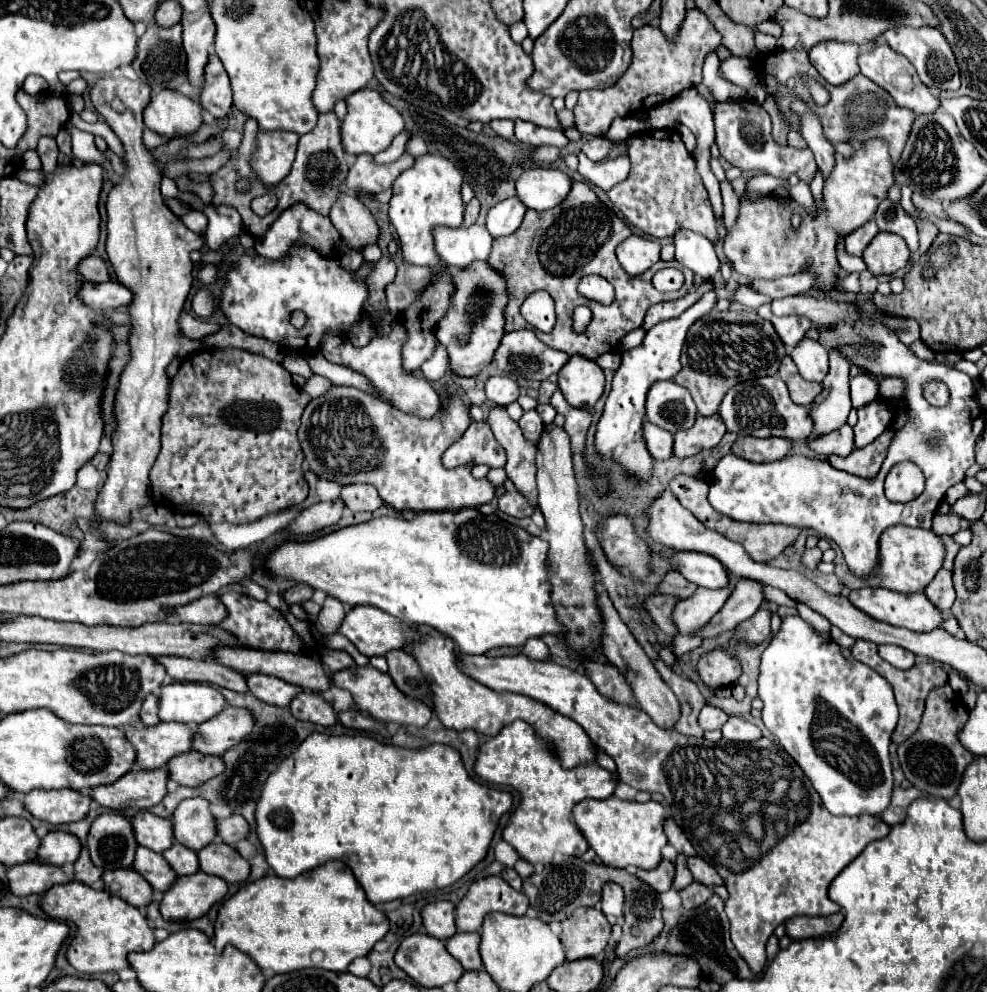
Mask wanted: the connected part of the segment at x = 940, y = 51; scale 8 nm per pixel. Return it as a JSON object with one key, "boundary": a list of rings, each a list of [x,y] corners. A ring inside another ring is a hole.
{"boundary":[[[891,28],[883,34],[885,42],[899,54],[903,54],[917,70],[923,84],[937,90],[957,90],[959,88],[959,66],[955,54],[947,44],[945,36],[937,28]]]}

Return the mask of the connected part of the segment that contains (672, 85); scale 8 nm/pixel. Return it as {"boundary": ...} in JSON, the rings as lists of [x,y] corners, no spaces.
{"boundary":[[[699,8],[689,10],[685,22],[681,24],[681,32],[677,42],[667,42],[659,28],[643,26],[637,28],[631,40],[633,46],[633,64],[625,72],[623,78],[611,88],[603,90],[581,90],[579,100],[575,106],[575,128],[581,134],[599,134],[605,132],[617,116],[627,116],[635,112],[649,110],[651,102],[649,96],[657,96],[659,100],[667,102],[675,98],[685,88],[697,86],[701,82],[701,68],[705,56],[721,44],[721,34],[709,22],[705,12]]]}

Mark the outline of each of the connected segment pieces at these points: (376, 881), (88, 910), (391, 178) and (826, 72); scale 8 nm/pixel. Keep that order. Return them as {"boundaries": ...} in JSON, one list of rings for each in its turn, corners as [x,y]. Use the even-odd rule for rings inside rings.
{"boundaries":[[[[313,732],[307,740],[303,740],[303,744],[299,744],[299,748],[295,748],[295,752],[291,756],[287,756],[287,760],[283,760],[283,764],[279,764],[279,768],[275,772],[271,772],[271,776],[267,778],[267,784],[263,784],[259,804],[255,806],[255,822],[257,822],[255,832],[257,832],[257,838],[263,846],[265,860],[275,870],[277,876],[295,878],[305,870],[317,868],[317,866],[331,862],[331,860],[339,860],[353,870],[357,882],[365,890],[367,900],[371,904],[379,904],[379,902],[391,902],[397,898],[407,898],[407,896],[411,896],[415,892],[423,892],[423,890],[445,888],[445,886],[453,884],[455,880],[459,880],[461,876],[465,876],[475,864],[479,864],[485,858],[489,844],[491,844],[491,838],[499,826],[499,818],[507,810],[511,810],[511,806],[513,806],[513,796],[509,792],[479,784],[473,778],[469,778],[467,770],[463,768],[459,752],[451,746],[431,744],[425,748],[409,750],[409,748],[379,744],[377,740],[373,740],[369,736],[361,736],[361,734],[331,736],[331,734]]],[[[73,880],[49,888],[43,894],[39,906],[49,918],[75,926],[75,934],[71,936],[71,942],[67,946],[67,960],[75,970],[83,974],[119,972],[123,968],[129,968],[129,952],[143,952],[155,946],[155,936],[147,924],[145,914],[105,890],[93,890],[91,886]]],[[[403,154],[399,160],[385,164],[385,166],[379,166],[373,162],[373,156],[359,156],[355,166],[348,170],[347,178],[341,185],[341,192],[361,188],[371,194],[379,194],[383,190],[389,190],[391,184],[395,182],[395,178],[403,170],[411,168],[413,162],[415,162],[413,156]]],[[[821,42],[809,52],[809,62],[833,86],[841,86],[859,74],[857,56],[861,48],[843,42]]]]}

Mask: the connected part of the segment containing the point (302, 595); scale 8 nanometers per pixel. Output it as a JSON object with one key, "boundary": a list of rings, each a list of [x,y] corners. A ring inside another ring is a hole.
{"boundary":[[[303,584],[291,586],[289,590],[283,592],[283,600],[287,604],[303,604],[303,602],[311,600],[311,596],[313,596],[313,590],[309,586],[303,586]]]}

